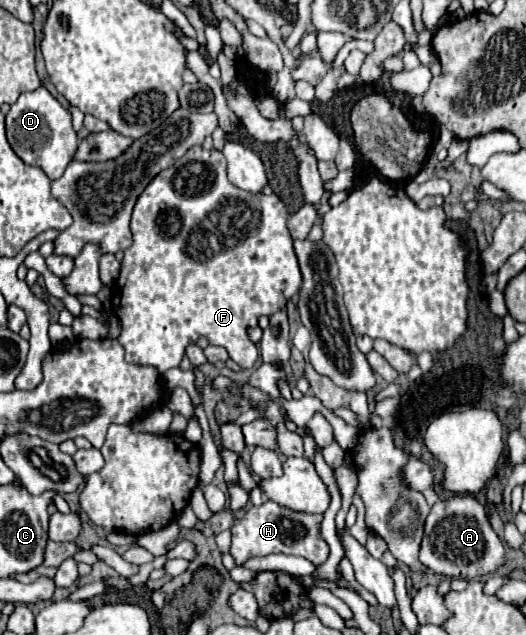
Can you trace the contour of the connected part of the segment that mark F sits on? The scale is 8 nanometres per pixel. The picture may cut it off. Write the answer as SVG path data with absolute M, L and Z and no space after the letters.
M194 146L190 148L180 160L176 160L170 168L162 170L152 182L150 186L140 194L136 206L134 206L134 214L132 214L132 222L130 222L130 230L134 236L134 242L130 248L124 250L124 260L122 260L122 272L118 278L118 286L114 288L112 294L112 306L116 316L120 318L122 324L122 334L120 334L120 344L126 350L126 360L134 362L134 364L142 364L142 366L156 366L160 372L166 372L168 368L174 368L180 364L186 346L196 344L196 340L200 336L206 336L210 344L222 346L228 350L230 358L240 364L242 368L254 368L254 362L258 358L258 348L250 342L248 338L248 328L258 324L258 316L272 316L278 308L282 308L298 290L302 284L302 274L298 268L298 260L292 248L292 236L286 228L288 222L288 212L286 206L282 204L282 200L276 194L270 196L262 196L262 194L250 194L244 192L240 188L236 188L228 176L226 176L226 160L224 154L218 150L204 150L202 146Z

